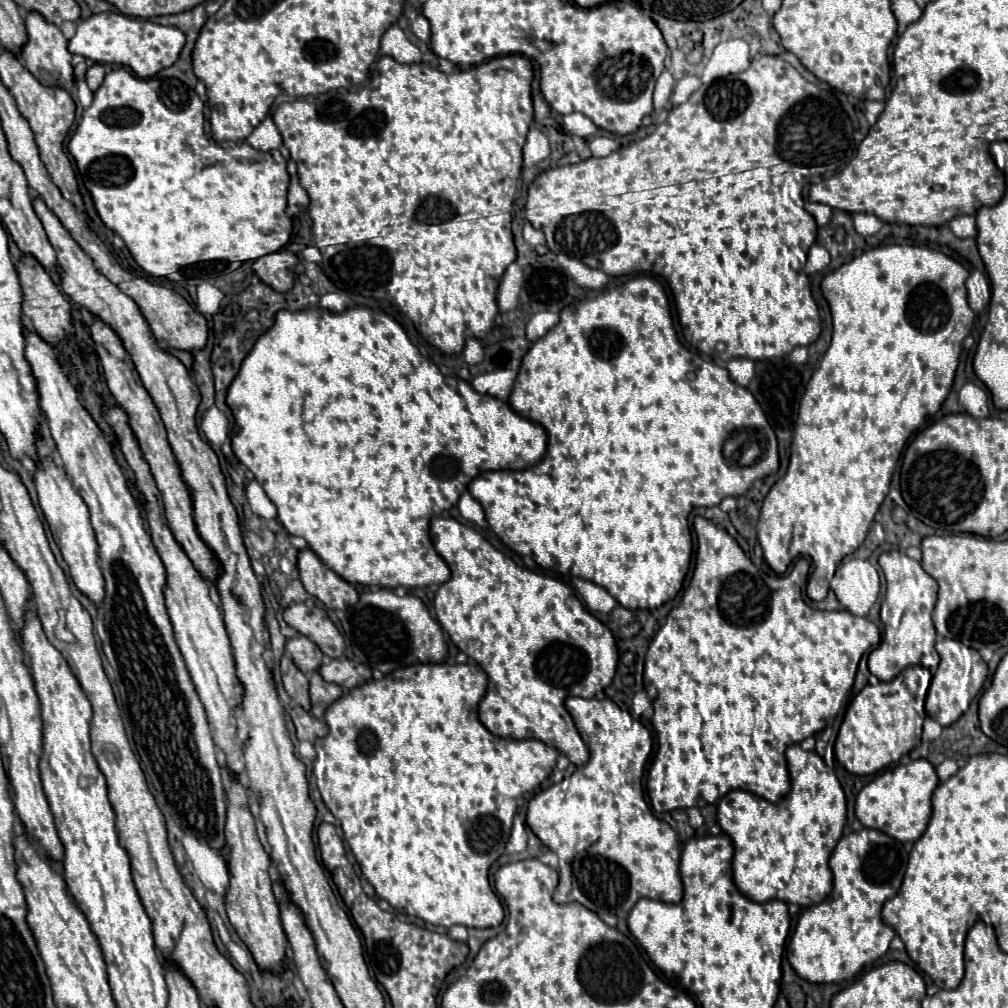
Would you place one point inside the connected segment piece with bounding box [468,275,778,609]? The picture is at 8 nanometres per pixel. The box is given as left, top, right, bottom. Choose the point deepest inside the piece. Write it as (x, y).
(635, 442)

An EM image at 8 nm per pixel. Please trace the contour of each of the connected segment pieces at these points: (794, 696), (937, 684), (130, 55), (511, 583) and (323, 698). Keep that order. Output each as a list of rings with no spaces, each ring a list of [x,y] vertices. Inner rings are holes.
[[[702,517],[694,519],[694,529],[698,535],[698,553],[696,553],[696,567],[694,567],[692,581],[690,581],[688,589],[684,591],[680,605],[670,611],[666,623],[656,633],[654,641],[648,647],[648,653],[646,653],[643,683],[653,703],[652,725],[658,735],[658,753],[648,771],[646,791],[648,791],[654,811],[658,811],[658,813],[680,809],[680,807],[682,809],[702,807],[706,803],[718,801],[732,789],[750,791],[772,803],[778,803],[790,791],[790,777],[788,777],[788,765],[786,765],[786,755],[784,755],[786,747],[792,743],[804,741],[806,737],[822,731],[830,721],[834,721],[836,713],[850,701],[850,689],[854,683],[854,675],[856,675],[860,657],[866,651],[878,647],[880,631],[872,621],[868,621],[866,617],[852,615],[850,611],[818,611],[818,609],[808,607],[802,601],[802,585],[804,585],[804,581],[808,581],[808,571],[810,571],[810,563],[806,559],[798,559],[788,575],[770,577],[752,565],[752,561],[744,555],[740,545],[726,531],[714,527],[712,523],[708,523]]]
[[[942,639],[936,643],[935,649],[940,655],[940,665],[932,677],[932,683],[926,695],[926,713],[932,719],[936,719],[942,727],[948,727],[962,717],[972,697],[976,697],[978,691],[982,689],[988,675],[988,665],[982,661],[976,649],[970,649],[956,639]]]
[[[98,13],[76,23],[76,35],[68,43],[68,51],[96,63],[126,65],[138,77],[154,77],[158,71],[172,67],[178,61],[184,43],[186,35],[176,27],[164,27],[122,13]]]
[[[434,517],[430,523],[430,535],[436,551],[452,571],[452,577],[434,597],[438,621],[456,647],[472,657],[488,675],[488,691],[478,707],[480,721],[492,735],[498,737],[544,741],[546,745],[556,747],[574,765],[582,767],[590,753],[564,707],[564,699],[570,695],[590,699],[594,693],[612,683],[618,663],[612,631],[584,609],[570,585],[518,567],[472,527],[462,525],[456,519]]]
[[[318,673],[310,679],[310,701],[312,701],[312,715],[322,719],[324,711],[342,695],[342,689],[336,683],[326,683]]]

